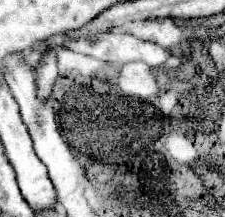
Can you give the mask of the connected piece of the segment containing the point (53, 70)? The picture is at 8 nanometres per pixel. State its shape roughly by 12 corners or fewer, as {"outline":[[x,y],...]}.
{"outline":[[56,50],[42,54],[36,74],[36,94],[50,98],[58,78]]}

